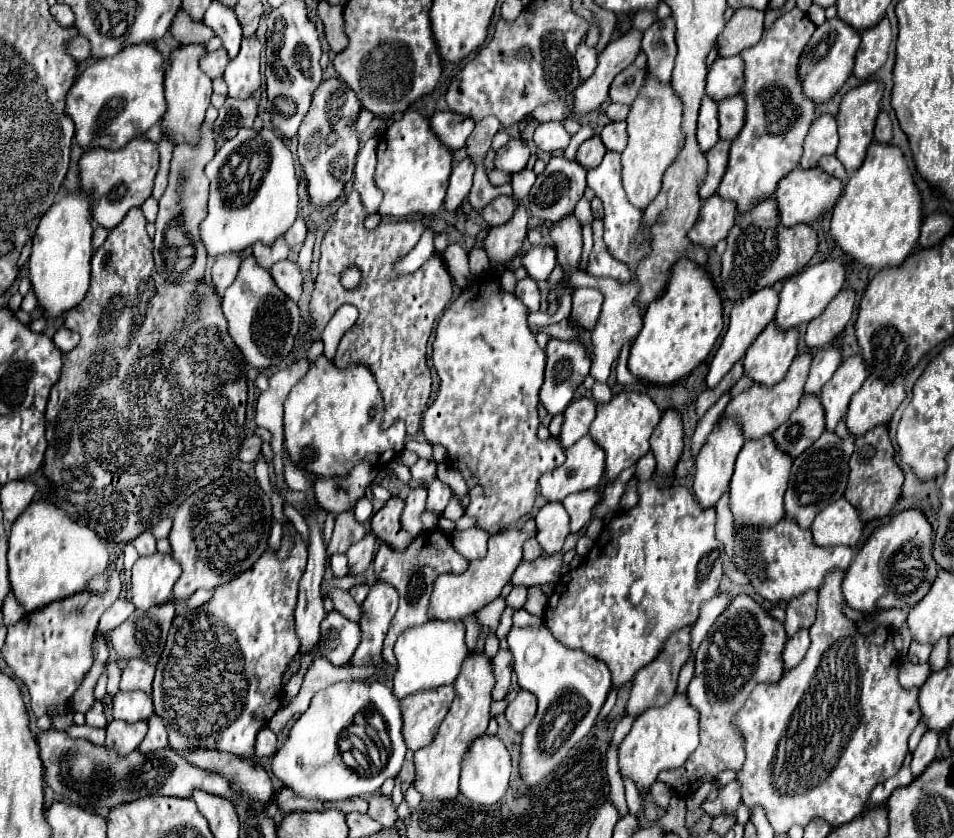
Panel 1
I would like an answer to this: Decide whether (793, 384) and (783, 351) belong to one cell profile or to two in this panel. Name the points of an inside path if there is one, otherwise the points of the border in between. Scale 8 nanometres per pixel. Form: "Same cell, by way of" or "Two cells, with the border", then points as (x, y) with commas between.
Two cells, with the border (754, 383), (774, 386), (785, 377), (785, 374), (789, 371), (789, 366), (791, 366), (799, 353)

